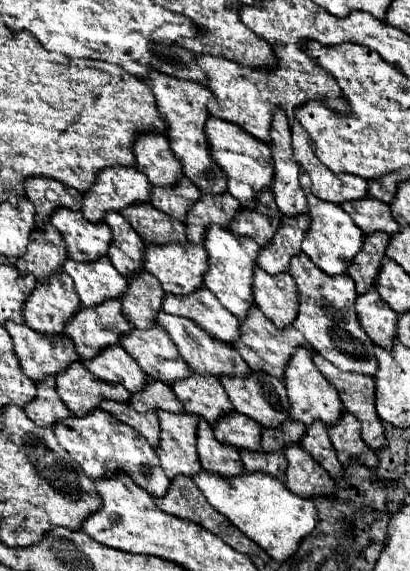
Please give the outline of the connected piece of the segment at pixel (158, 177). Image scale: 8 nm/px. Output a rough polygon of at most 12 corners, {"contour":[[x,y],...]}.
{"contour":[[139,133],[137,169],[151,185],[167,187],[183,175],[163,133]]}

